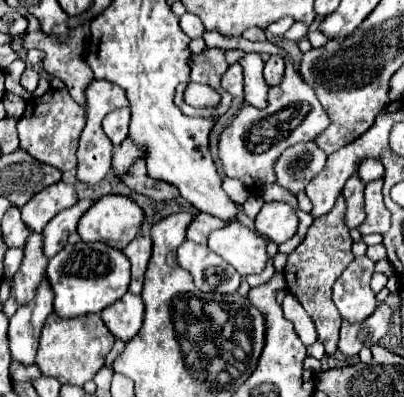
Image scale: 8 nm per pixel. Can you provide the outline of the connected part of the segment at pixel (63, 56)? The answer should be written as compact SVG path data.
M82 24L80 28L76 28L74 32L70 32L70 38L66 42L58 42L52 36L46 36L44 32L34 32L34 34L24 34L22 38L22 48L30 50L30 48L40 48L44 52L43 69L52 77L60 78L70 96L82 106L86 108L86 84L90 84L90 80L94 80L94 72L90 72L90 66L86 64L84 58L84 50L86 50L86 42L90 38L90 24Z

